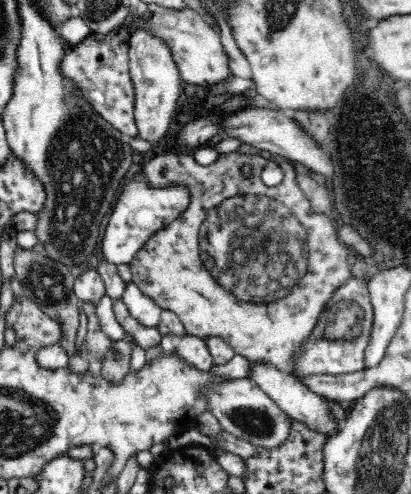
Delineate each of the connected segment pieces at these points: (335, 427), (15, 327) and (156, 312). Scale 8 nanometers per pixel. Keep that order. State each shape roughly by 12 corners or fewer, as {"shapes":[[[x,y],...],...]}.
{"shapes":[[[250,361],[248,376],[288,417],[334,436],[329,404],[296,375]],[[24,296],[4,330],[34,350],[60,345],[61,324]],[[133,282],[120,299],[140,325],[156,329],[162,308]]]}

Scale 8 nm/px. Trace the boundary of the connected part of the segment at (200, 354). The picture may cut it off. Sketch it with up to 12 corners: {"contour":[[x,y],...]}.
{"contour":[[194,335],[161,337],[161,352],[188,367],[208,371],[213,358],[204,339]]}

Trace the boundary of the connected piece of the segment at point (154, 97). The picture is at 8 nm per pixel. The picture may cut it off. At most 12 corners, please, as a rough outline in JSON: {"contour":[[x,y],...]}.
{"contour":[[131,34],[138,134],[167,140],[181,76],[166,44]]}

